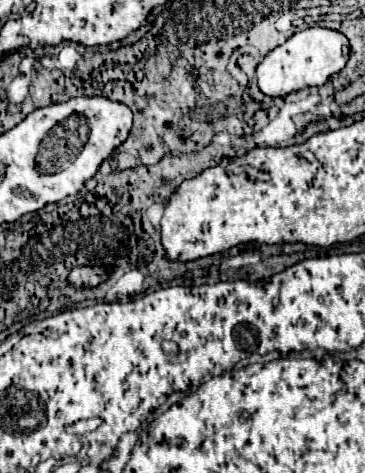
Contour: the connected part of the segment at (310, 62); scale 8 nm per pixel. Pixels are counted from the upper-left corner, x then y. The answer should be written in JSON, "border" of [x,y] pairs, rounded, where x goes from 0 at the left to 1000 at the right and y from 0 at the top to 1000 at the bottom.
{"border":[[[841,59],[803,72],[781,93],[742,106],[704,140],[710,190],[742,207],[781,207],[797,195],[885,182],[912,156],[934,152],[956,127],[956,85],[918,63],[896,59]]]}

